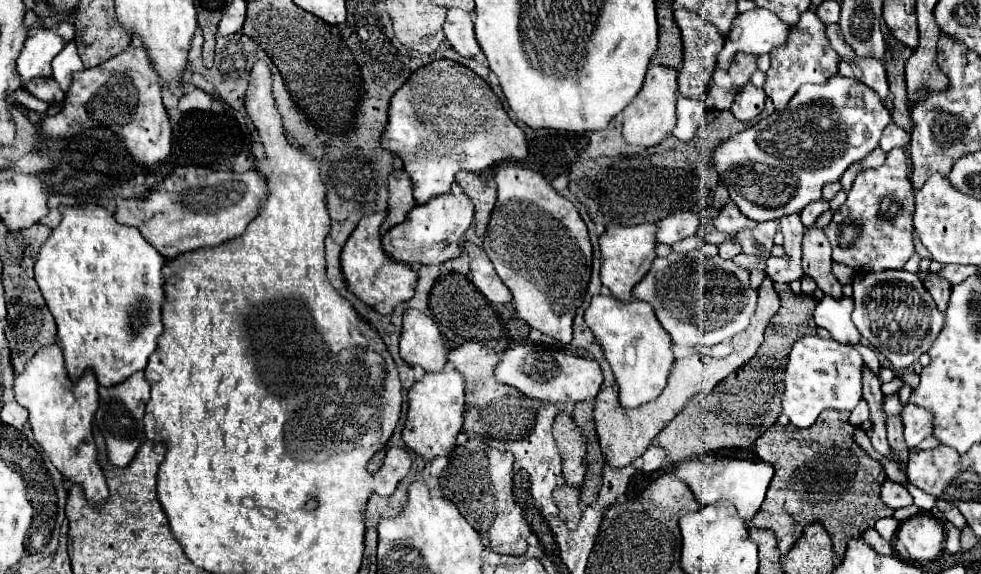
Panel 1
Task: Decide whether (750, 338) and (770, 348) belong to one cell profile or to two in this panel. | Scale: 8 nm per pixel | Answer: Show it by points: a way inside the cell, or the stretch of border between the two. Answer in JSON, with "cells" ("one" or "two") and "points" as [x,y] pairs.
{"cells":"two","points":[[731,373],[745,365],[745,363],[748,363],[749,359],[755,356],[761,343],[763,343],[767,325],[769,325],[779,309]]}

